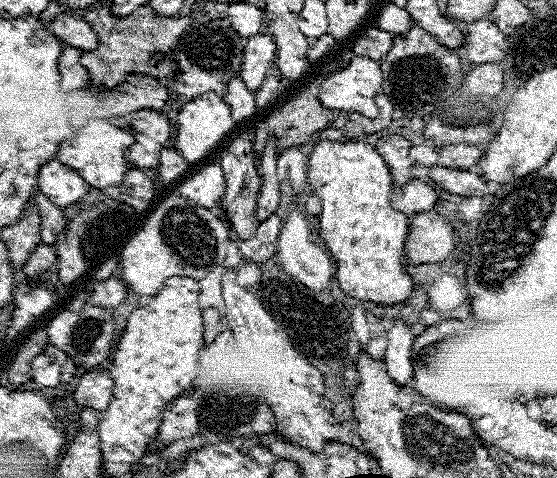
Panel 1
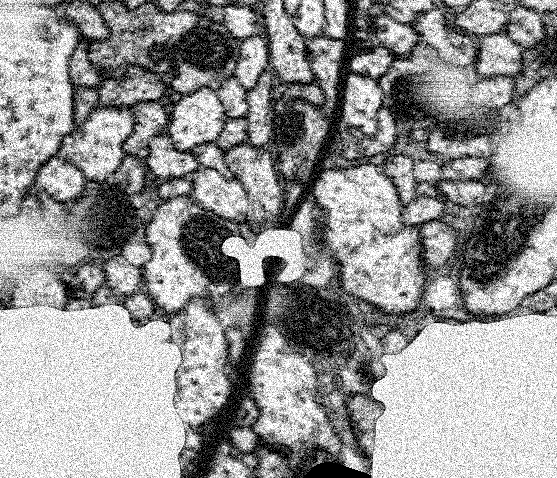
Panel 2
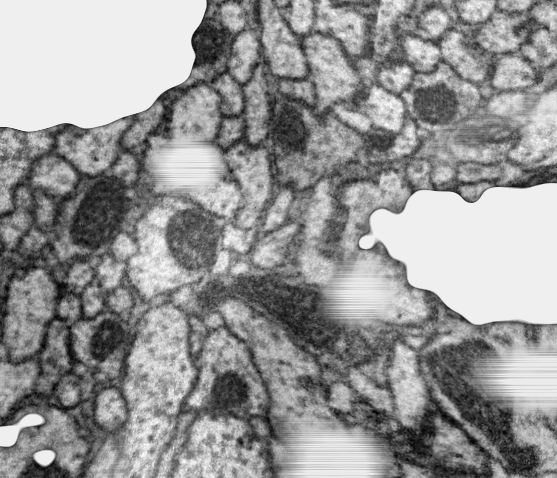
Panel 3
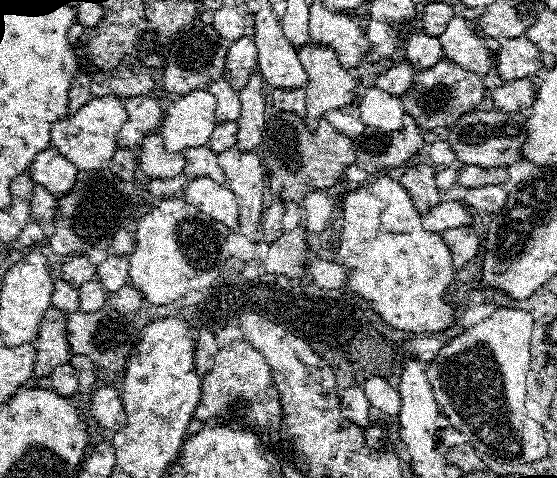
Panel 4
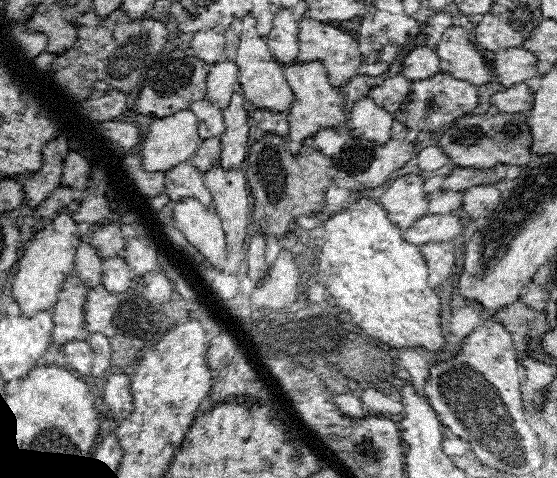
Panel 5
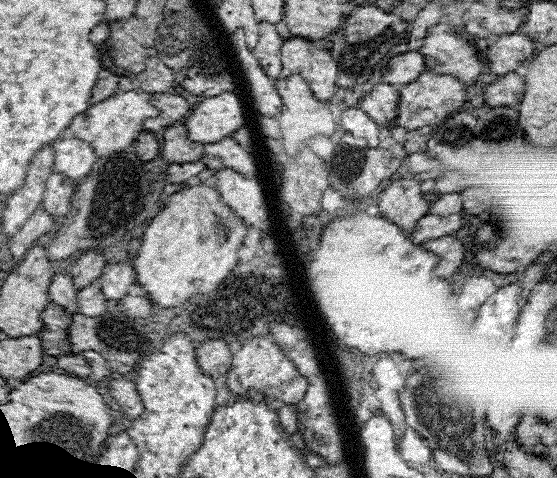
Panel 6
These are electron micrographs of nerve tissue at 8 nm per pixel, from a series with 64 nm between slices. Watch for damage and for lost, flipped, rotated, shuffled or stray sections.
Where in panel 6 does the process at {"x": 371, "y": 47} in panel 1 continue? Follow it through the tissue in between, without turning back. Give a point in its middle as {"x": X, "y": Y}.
{"x": 382, "y": 103}

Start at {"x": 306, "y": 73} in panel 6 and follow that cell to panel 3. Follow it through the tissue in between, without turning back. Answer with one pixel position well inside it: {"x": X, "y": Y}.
{"x": 349, "y": 26}

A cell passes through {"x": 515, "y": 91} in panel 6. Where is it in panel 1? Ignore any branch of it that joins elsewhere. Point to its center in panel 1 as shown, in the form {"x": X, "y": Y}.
{"x": 487, "y": 82}

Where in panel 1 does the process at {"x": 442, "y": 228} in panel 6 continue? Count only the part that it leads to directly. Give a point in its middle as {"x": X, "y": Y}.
{"x": 420, "y": 197}

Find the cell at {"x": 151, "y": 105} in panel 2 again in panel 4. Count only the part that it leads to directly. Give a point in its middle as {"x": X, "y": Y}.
{"x": 145, "y": 115}

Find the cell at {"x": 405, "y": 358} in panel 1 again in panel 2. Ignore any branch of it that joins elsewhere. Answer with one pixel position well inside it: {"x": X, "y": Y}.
{"x": 397, "y": 346}

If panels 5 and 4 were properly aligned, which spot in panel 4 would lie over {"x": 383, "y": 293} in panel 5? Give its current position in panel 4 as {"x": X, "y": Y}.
{"x": 407, "y": 279}

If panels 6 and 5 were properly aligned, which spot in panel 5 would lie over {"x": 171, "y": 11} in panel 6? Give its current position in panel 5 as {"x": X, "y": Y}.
{"x": 120, "y": 31}

